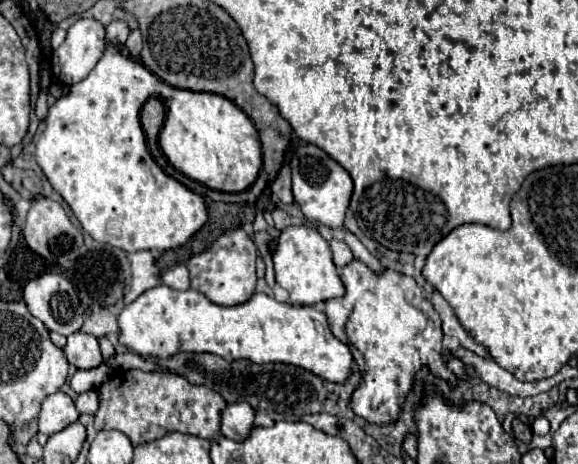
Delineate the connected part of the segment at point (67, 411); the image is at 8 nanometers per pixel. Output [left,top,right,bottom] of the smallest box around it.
[40,391,80,435]

